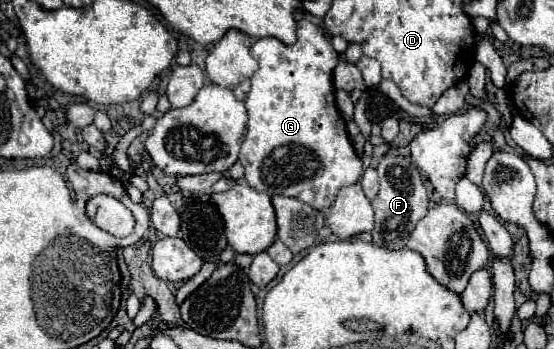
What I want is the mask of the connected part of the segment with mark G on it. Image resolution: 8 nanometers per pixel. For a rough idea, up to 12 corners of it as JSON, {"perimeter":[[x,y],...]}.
{"perimeter":[[309,19],[263,37],[239,153],[267,195],[325,211],[361,159],[339,55]]}

